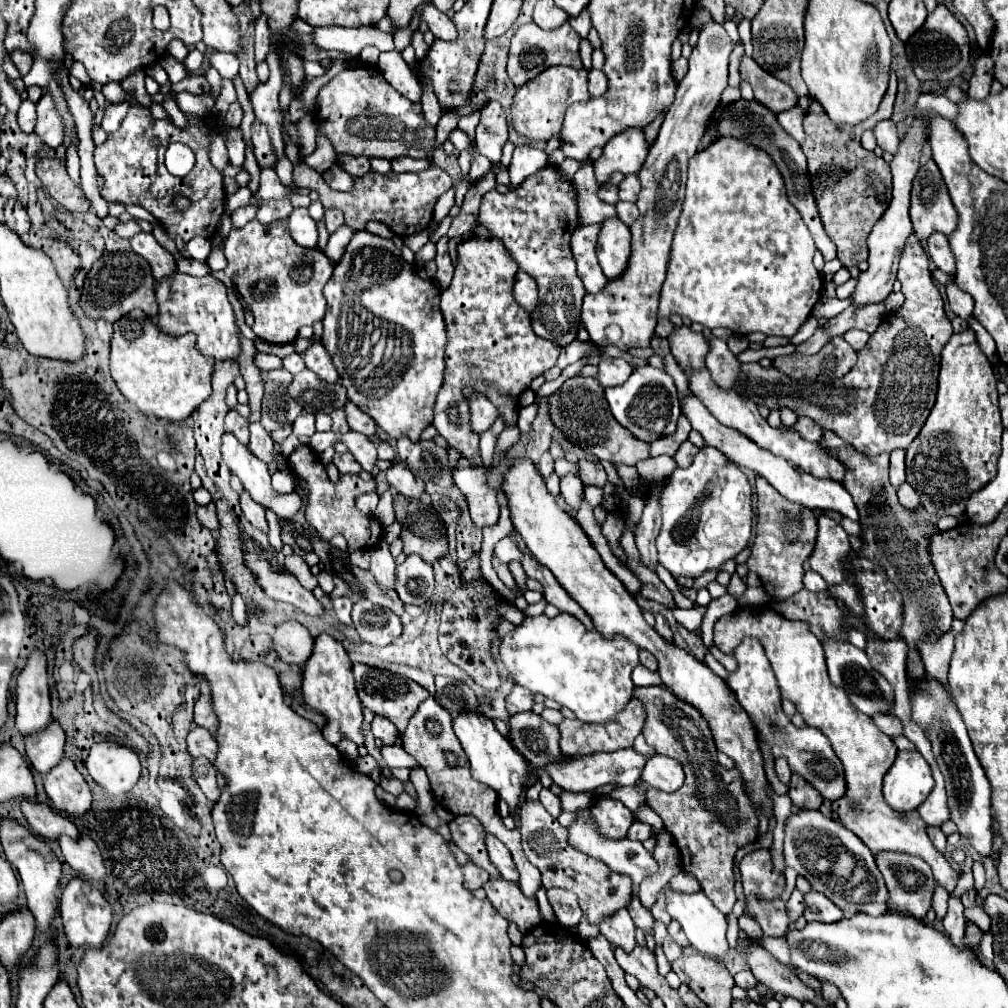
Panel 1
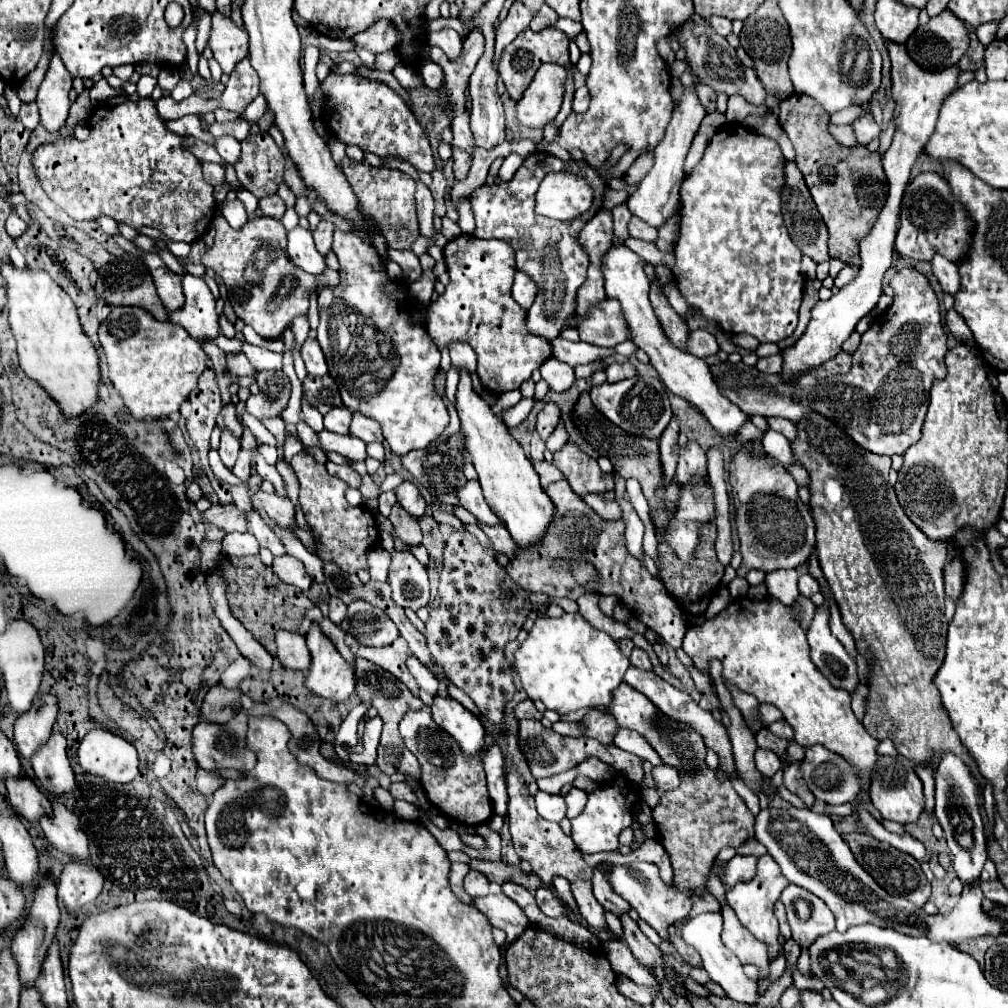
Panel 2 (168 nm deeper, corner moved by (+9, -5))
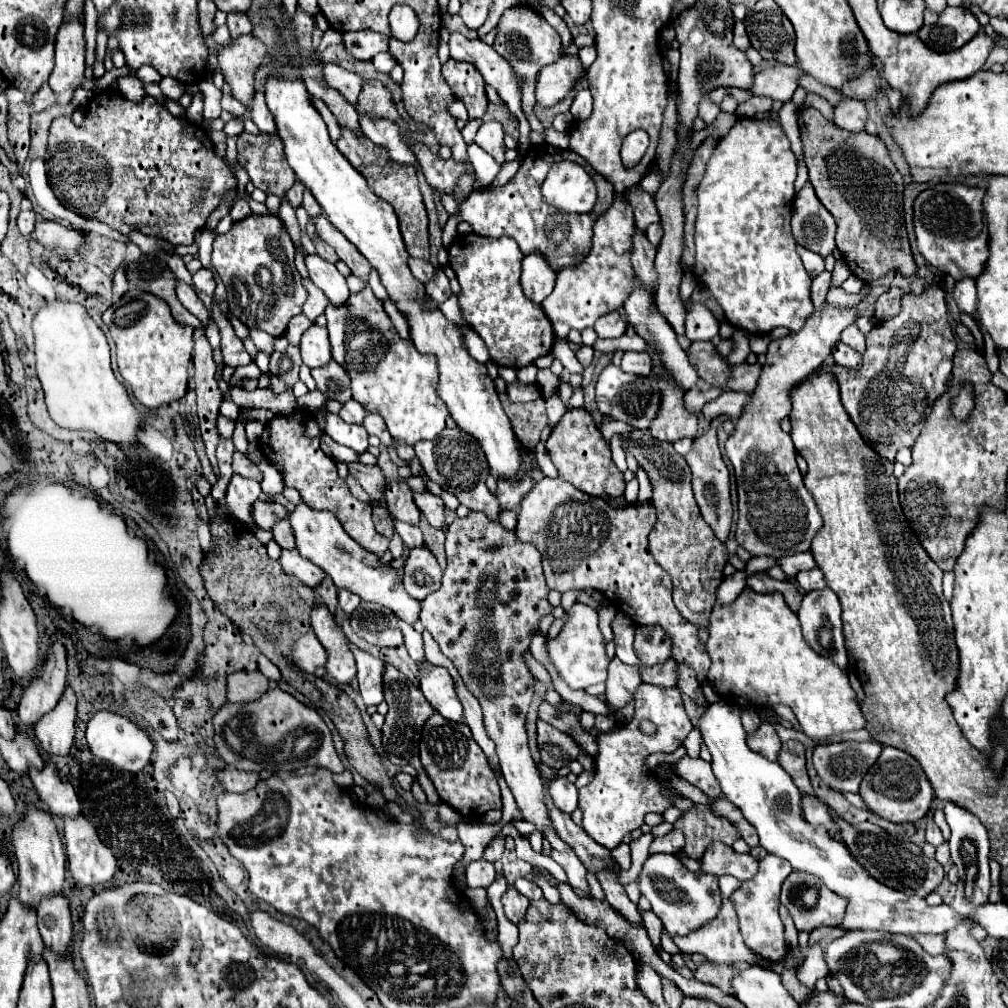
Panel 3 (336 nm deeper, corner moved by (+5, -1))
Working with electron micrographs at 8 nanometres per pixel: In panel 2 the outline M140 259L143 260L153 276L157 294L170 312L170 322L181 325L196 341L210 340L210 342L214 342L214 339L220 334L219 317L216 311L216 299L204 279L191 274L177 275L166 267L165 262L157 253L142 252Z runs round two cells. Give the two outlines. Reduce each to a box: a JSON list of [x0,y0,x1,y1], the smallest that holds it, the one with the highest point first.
[[140,252,186,312],[170,274,220,342]]

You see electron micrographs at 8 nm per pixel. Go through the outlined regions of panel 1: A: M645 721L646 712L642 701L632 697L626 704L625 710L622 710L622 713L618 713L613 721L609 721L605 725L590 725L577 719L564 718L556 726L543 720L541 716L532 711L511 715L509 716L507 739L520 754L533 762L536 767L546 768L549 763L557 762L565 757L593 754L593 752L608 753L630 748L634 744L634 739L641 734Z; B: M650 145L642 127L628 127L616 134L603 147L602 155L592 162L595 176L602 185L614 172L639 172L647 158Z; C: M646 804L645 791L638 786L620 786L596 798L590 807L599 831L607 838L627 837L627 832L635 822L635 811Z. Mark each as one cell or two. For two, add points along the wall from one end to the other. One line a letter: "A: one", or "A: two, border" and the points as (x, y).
A: two, border (557, 726), (558, 750), (564, 757)
B: one
C: two, border (597, 798), (605, 799), (609, 797), (619, 799), (634, 814)

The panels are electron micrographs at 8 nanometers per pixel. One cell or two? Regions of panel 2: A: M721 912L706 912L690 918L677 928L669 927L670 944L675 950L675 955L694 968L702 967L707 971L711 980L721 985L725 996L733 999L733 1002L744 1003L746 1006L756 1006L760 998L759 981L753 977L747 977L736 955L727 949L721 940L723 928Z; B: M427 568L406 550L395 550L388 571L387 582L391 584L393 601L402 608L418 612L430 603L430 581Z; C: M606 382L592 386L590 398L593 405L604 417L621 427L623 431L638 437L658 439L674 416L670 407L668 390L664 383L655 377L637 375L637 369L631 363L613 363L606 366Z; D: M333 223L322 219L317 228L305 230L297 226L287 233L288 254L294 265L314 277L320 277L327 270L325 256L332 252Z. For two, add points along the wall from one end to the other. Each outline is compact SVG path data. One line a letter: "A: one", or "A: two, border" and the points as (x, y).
A: two, border (678, 927), (680, 935), (698, 953), (703, 967)
B: one
C: two, border (636, 375), (614, 382), (606, 382)
D: two, border (312, 229), (314, 246), (324, 256)

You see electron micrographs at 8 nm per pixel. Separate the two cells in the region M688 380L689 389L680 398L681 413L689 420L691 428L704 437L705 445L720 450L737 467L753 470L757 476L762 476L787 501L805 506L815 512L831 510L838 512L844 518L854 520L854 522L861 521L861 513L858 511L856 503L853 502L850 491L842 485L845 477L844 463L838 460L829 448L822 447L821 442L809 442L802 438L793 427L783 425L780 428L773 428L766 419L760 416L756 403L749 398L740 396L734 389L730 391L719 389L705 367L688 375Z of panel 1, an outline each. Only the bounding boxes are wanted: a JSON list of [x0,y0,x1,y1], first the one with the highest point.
[[688,368,845,483],[680,390,861,522]]

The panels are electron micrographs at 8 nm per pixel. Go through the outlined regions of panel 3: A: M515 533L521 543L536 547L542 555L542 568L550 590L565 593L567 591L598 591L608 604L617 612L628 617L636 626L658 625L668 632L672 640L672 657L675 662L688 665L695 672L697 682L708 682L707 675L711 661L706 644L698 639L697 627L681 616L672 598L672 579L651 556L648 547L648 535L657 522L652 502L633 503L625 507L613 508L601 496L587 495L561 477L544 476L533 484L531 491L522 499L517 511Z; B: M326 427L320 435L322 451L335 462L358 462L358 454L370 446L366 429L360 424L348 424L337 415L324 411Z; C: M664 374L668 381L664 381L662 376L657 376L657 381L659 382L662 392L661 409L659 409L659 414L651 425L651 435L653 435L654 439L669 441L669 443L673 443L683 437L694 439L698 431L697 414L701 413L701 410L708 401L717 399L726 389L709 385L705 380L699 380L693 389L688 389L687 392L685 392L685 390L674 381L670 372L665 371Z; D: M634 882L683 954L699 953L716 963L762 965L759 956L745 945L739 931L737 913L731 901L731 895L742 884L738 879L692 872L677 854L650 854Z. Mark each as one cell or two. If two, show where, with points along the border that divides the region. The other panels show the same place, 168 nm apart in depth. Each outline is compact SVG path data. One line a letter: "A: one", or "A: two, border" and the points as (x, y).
A: one
B: two, border (323, 432), (326, 432), (338, 444), (348, 446), (357, 454)
C: two, border (685, 392), (683, 394), (683, 406), (689, 412), (696, 414)
D: two, border (718, 878), (720, 903), (717, 913), (695, 930), (684, 935), (672, 937)

